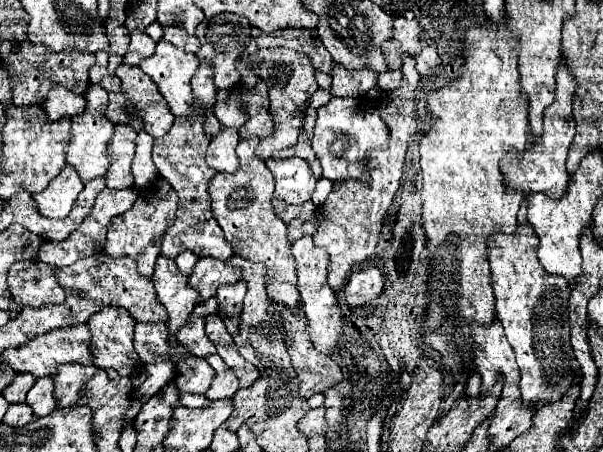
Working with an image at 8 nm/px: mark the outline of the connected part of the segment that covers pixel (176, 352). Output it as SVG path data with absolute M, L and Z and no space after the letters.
M159 257L155 265L155 289L157 289L157 299L161 305L165 305L169 313L169 347L171 347L171 361L179 363L185 359L185 355L191 355L187 347L183 347L175 335L177 331L187 323L191 311L195 309L199 301L199 293L189 285L187 277L183 277L177 269L175 263L167 263L167 259Z

